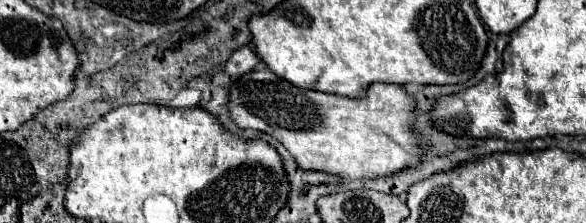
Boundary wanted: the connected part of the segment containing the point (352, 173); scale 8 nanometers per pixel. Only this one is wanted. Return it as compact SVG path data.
M259 66L257 70L247 72L231 82L227 110L239 128L259 130L279 140L303 170L321 170L349 180L381 178L415 166L421 158L421 150L415 146L415 136L409 128L413 120L411 96L395 84L369 84L369 92L363 98L345 98L315 90L301 90L279 80L273 72L265 70L265 66Z

